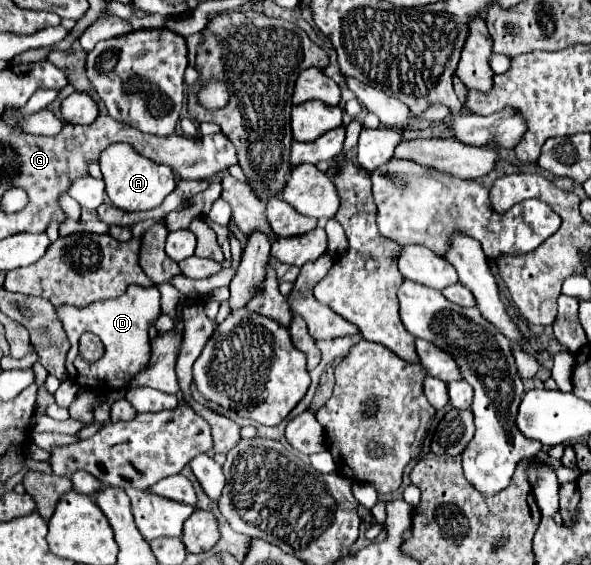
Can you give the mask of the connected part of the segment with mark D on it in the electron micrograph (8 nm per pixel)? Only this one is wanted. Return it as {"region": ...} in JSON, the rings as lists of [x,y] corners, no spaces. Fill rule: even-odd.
{"region":[[[130,285],[128,291],[122,297],[110,299],[110,301],[96,301],[94,305],[88,305],[86,309],[70,309],[64,305],[64,309],[56,309],[58,317],[66,329],[66,335],[72,343],[68,351],[68,377],[76,381],[78,385],[86,389],[96,391],[120,391],[128,387],[128,381],[146,369],[150,359],[150,343],[148,343],[148,327],[156,323],[160,317],[160,293],[158,287],[138,287]],[[92,331],[98,335],[104,343],[104,355],[96,363],[82,361],[82,355],[78,351],[80,335]]]}

